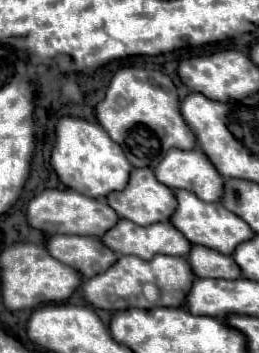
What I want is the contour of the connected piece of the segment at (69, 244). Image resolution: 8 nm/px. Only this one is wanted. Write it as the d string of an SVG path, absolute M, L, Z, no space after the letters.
M51 236L47 250L59 262L75 268L85 278L103 274L117 262L117 254L93 236Z

